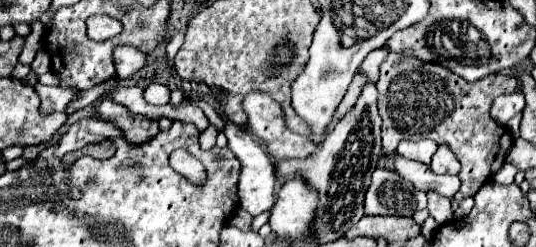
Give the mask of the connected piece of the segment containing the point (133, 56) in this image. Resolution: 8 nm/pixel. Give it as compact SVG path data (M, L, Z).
M117 47L113 57L119 77L131 77L147 65L147 55L135 47Z

